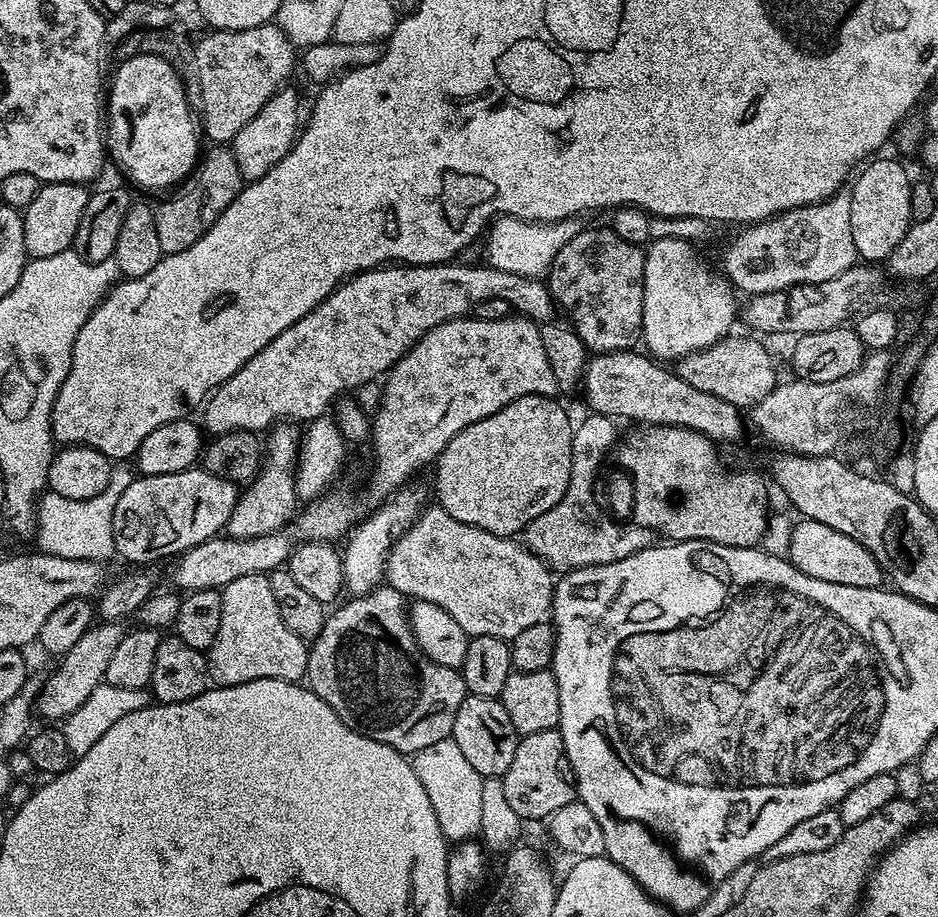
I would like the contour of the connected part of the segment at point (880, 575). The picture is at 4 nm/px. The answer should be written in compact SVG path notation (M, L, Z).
M803 518L797 519L792 526L792 537L788 547L787 560L802 574L810 574L810 578L822 578L822 582L838 582L838 586L862 586L878 588L885 583L886 573L880 563L854 538L846 538L838 530L830 530L830 526L822 526L822 522L814 522Z

